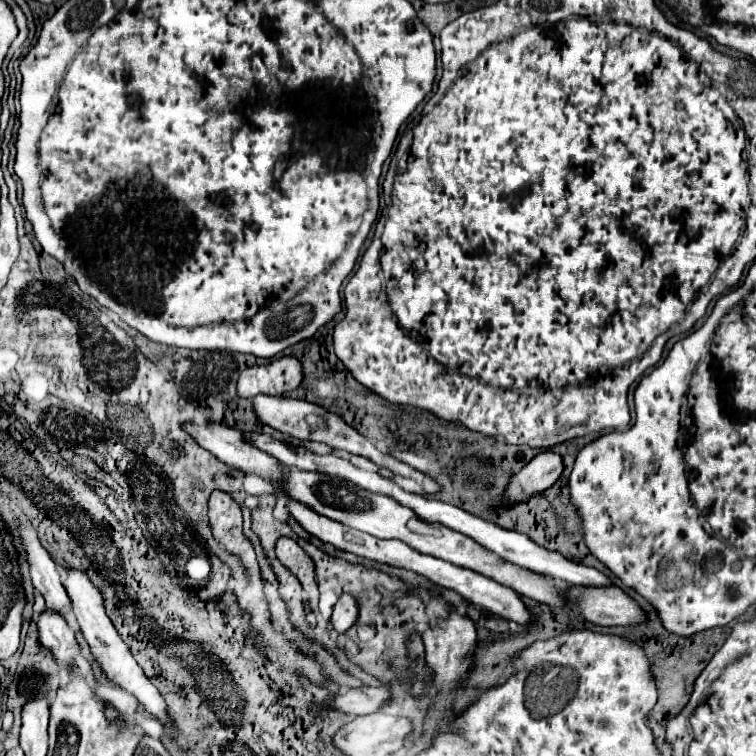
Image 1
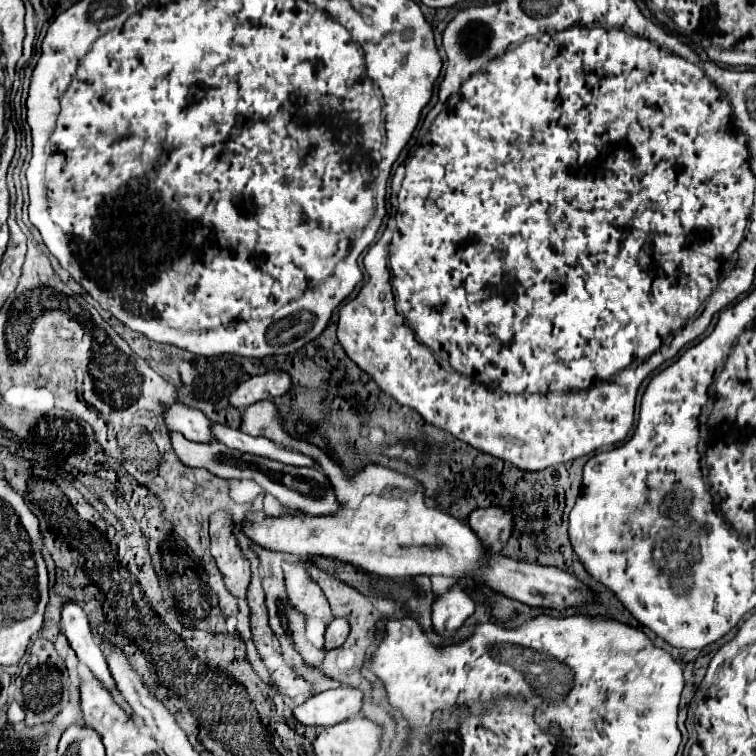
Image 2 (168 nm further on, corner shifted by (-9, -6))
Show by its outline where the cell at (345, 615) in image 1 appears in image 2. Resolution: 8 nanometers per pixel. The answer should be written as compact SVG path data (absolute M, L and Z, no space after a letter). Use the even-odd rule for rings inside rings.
M334 618L328 628L326 628L326 634L324 634L324 650L332 650L332 648L338 648L344 644L344 640L348 638L348 620L346 618Z

